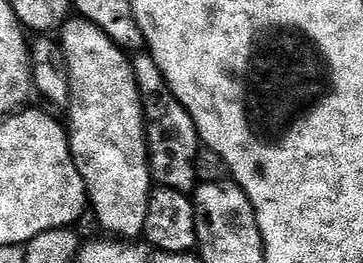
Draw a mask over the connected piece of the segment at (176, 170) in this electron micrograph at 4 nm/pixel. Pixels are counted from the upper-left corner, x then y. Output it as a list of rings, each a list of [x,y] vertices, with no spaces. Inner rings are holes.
[[[137,53],[133,57],[132,67],[140,81],[141,93],[146,95],[144,102],[147,106],[147,119],[161,126],[161,134],[157,136],[154,143],[151,141],[148,146],[153,179],[157,185],[187,194],[191,193],[197,185],[195,158],[198,148],[200,149],[200,137],[195,120],[174,94],[166,89],[165,76],[151,53]]]

